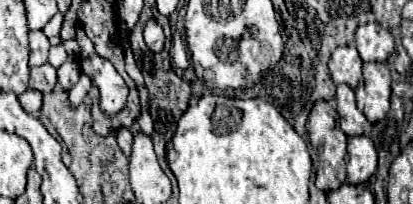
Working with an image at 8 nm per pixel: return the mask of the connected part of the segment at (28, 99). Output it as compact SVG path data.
M27 89L25 93L19 95L19 103L21 107L27 111L27 113L37 113L41 109L41 103L43 101L43 95L41 93L35 93L33 89Z

